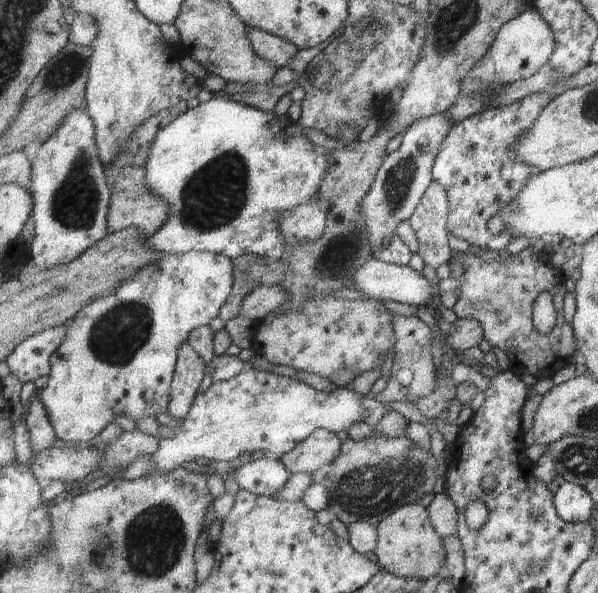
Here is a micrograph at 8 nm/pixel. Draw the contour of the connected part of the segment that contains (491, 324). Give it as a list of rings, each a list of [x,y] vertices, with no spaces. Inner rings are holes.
[[[527,247],[518,255],[510,256],[505,263],[499,263],[496,255],[466,253],[463,264],[466,273],[461,277],[461,286],[458,290],[458,300],[452,310],[458,318],[468,318],[479,321],[485,331],[485,339],[492,345],[508,353],[514,361],[516,375],[533,375],[537,379],[552,378],[562,367],[576,365],[575,353],[578,350],[573,324],[564,319],[564,297],[566,297],[566,278],[562,271],[554,268],[549,262],[550,255],[543,251],[534,251]],[[543,291],[549,291],[553,295],[557,309],[557,324],[553,332],[548,335],[541,334],[534,325],[533,305]]]

